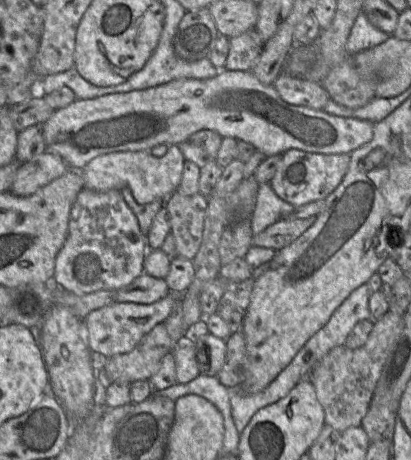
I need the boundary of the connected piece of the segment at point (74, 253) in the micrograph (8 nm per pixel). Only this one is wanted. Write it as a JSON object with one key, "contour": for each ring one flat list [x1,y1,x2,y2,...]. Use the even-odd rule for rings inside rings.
{"contour":[[83,187,70,211,68,235,56,256,53,278,77,295,117,290,144,272,146,254,147,236,141,232,121,190,95,191]]}

